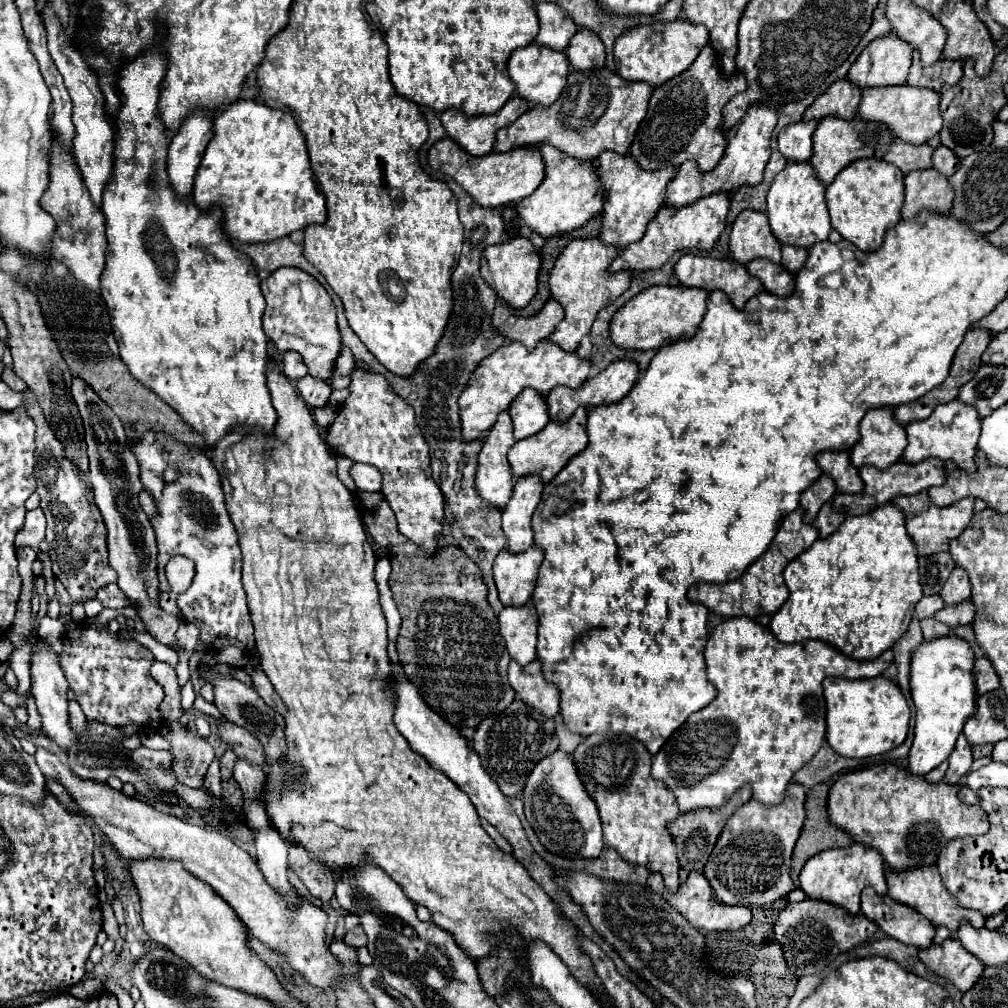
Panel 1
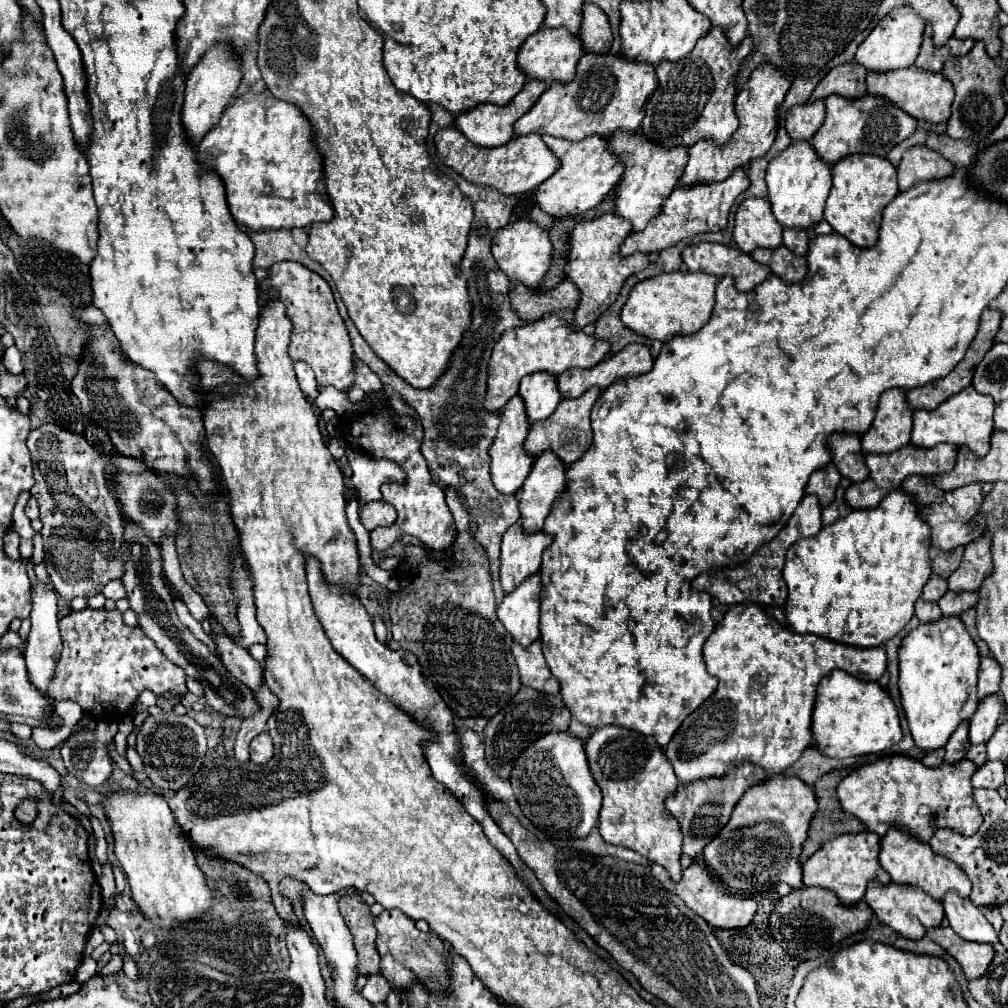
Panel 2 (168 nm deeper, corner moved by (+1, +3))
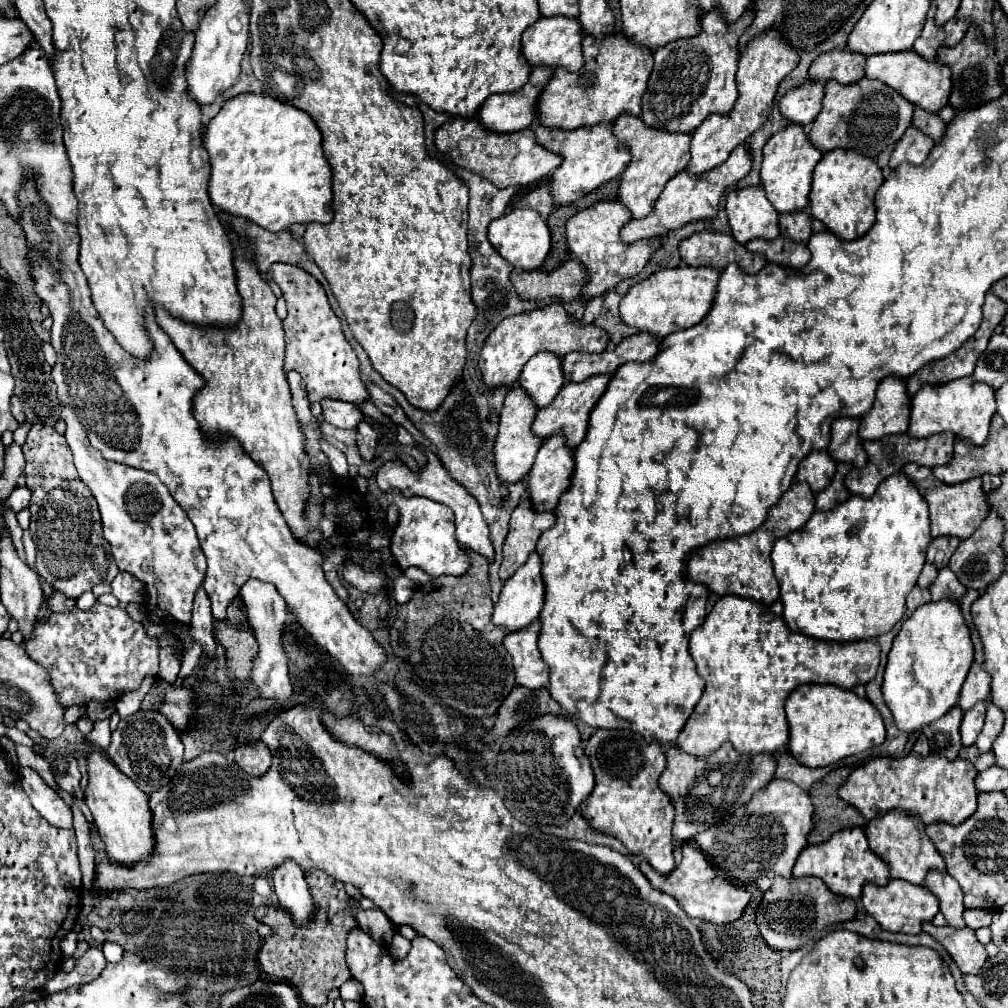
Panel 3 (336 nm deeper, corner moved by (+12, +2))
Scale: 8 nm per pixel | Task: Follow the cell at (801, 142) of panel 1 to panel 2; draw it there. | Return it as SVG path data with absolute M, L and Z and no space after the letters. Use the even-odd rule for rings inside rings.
M813 102L813 104L803 104L803 106L793 106L787 112L787 134L793 142L797 140L811 140L813 134L819 130L819 126L825 120L825 104L823 102Z

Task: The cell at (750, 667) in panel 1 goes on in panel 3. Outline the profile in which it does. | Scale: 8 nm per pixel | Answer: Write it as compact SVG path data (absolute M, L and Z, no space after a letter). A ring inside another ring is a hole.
M724 595L716 601L706 621L698 629L694 629L690 637L690 655L696 663L698 675L706 681L706 689L674 745L696 757L710 755L724 741L730 741L734 749L738 749L738 753L776 753L788 743L784 701L798 685L830 683L850 691L874 679L880 663L880 647L872 639L856 643L832 643L812 639L804 633L792 631L782 617L770 611L770 607L760 607L758 603L752 603L752 599L740 599L738 595Z

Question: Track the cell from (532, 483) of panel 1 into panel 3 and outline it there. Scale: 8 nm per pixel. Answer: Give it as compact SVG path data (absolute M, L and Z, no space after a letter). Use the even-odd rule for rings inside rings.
M552 435L540 447L536 461L528 473L528 491L536 511L552 511L560 495L570 487L574 471L572 447L564 443L564 435Z

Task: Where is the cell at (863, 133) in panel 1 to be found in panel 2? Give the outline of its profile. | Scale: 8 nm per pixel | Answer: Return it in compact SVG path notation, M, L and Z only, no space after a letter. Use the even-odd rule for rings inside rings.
M829 96L825 100L825 122L813 136L813 146L819 158L833 166L841 158L857 152L869 152L877 156L887 156L887 152L909 138L917 128L917 120L905 114L901 108L893 106L885 98L879 96L865 96L859 100L845 100L839 96Z

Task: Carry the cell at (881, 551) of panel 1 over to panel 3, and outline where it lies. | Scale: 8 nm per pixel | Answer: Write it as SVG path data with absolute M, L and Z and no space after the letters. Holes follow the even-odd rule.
M902 471L884 479L868 499L852 495L830 511L814 511L804 527L780 537L772 549L774 573L780 583L788 627L824 641L860 641L888 633L906 611L906 595L916 587L930 541L928 505Z

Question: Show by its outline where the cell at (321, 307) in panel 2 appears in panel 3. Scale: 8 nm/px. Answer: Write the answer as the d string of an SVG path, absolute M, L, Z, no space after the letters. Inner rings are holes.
M274 263L270 267L270 277L282 289L282 297L288 309L288 317L284 319L284 335L286 335L284 371L298 371L302 375L310 401L338 399L354 405L368 401L370 393L362 381L358 357L342 333L340 319L332 311L324 287L310 273L288 263Z

